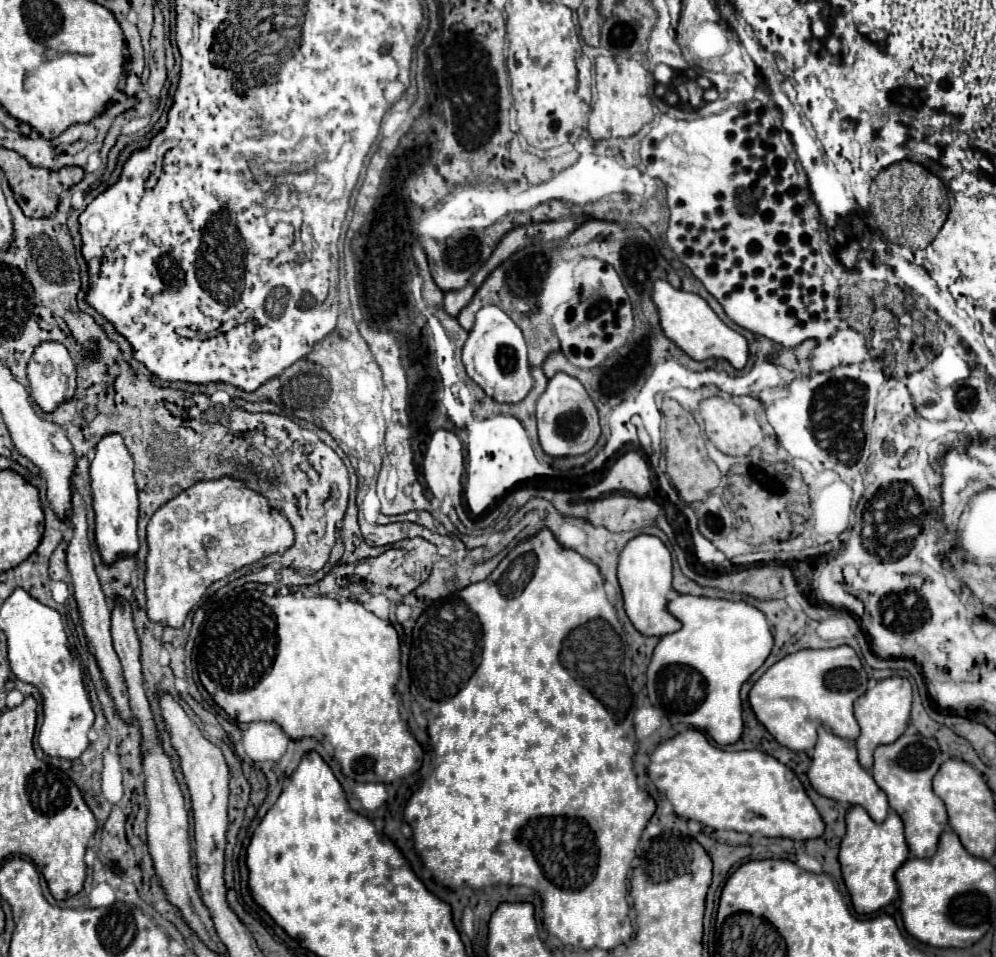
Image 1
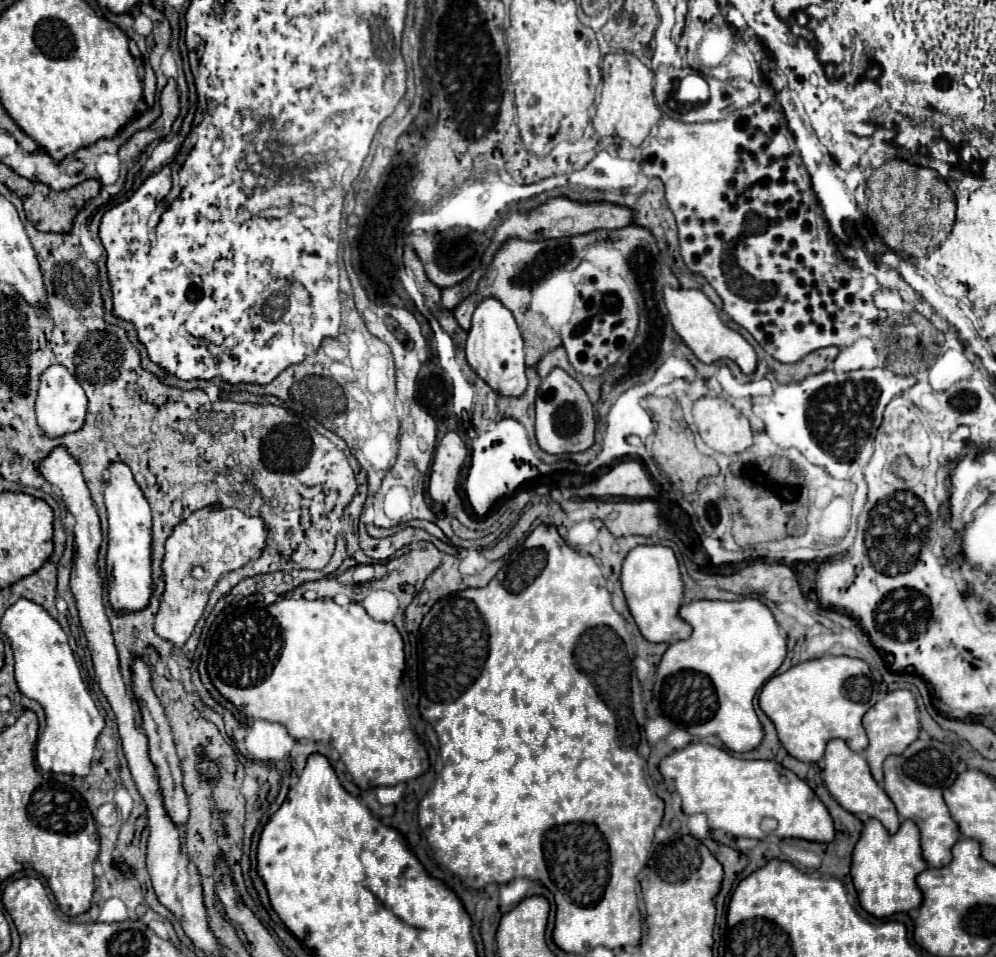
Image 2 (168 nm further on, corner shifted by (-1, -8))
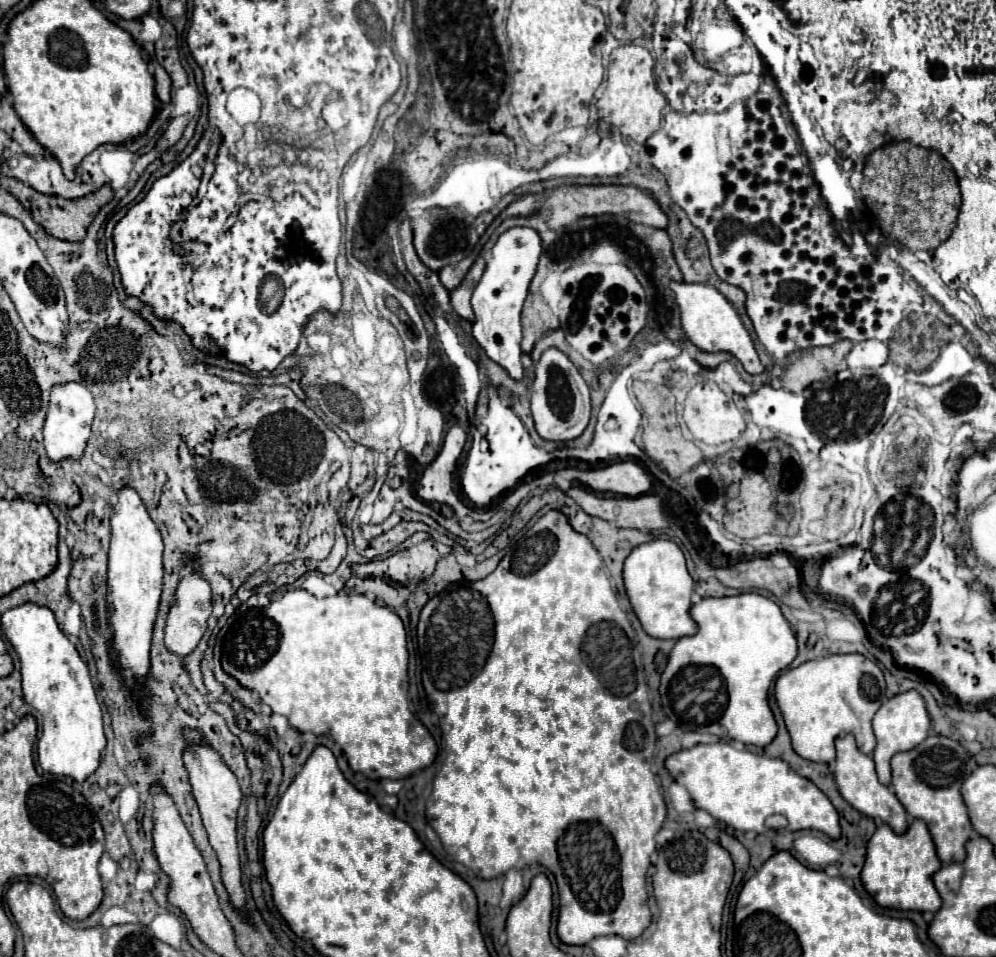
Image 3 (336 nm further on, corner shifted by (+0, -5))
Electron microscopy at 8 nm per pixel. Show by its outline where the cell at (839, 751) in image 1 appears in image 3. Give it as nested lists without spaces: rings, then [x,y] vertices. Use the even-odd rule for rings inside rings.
[[[850,734],[842,736],[842,738],[836,738],[836,770],[834,770],[834,780],[836,780],[838,792],[842,794],[842,798],[846,802],[850,802],[850,806],[854,806],[858,812],[888,824],[896,834],[906,832],[908,814],[906,814],[904,806],[898,802],[896,794],[890,792],[888,786],[882,786],[878,782],[872,758],[868,754],[862,754],[856,748],[854,736],[850,736]]]

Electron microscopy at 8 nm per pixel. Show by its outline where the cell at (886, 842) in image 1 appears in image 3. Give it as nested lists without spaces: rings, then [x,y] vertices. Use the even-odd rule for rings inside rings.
[[[912,820],[904,834],[896,834],[888,824],[882,824],[872,834],[866,846],[866,862],[860,874],[864,890],[882,908],[936,912],[942,900],[932,884],[932,874],[940,868],[930,832],[922,820]]]

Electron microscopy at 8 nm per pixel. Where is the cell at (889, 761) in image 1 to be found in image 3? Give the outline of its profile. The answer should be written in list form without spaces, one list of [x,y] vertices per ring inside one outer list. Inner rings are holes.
[[[932,734],[922,744],[918,744],[914,750],[900,752],[892,758],[892,790],[896,798],[902,802],[910,818],[924,820],[940,862],[962,862],[964,842],[974,834],[966,806],[960,796],[960,786],[964,778],[970,776],[970,772],[978,766],[972,758],[972,754],[956,740]]]

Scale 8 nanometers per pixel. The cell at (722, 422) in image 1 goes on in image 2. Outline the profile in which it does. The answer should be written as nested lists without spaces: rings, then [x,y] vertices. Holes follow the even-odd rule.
[[[701,397],[693,405],[697,431],[705,445],[731,455],[753,445],[753,433],[747,417],[719,397]]]

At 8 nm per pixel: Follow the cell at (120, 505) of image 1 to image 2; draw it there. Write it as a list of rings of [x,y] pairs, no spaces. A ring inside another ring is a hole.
[[[113,463],[109,467],[109,483],[105,487],[105,505],[109,511],[109,549],[107,549],[107,583],[109,583],[109,603],[115,613],[137,613],[143,611],[153,595],[151,577],[151,509],[133,479],[131,469],[125,463]]]

